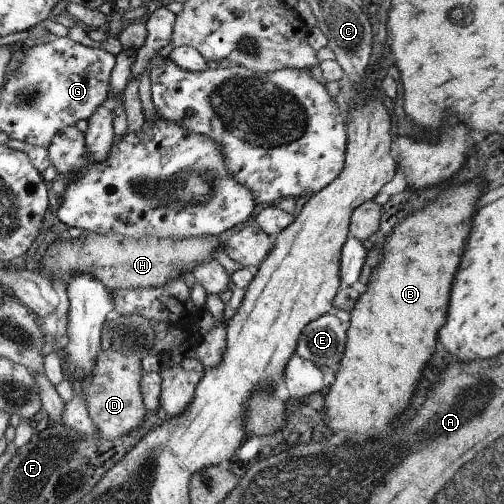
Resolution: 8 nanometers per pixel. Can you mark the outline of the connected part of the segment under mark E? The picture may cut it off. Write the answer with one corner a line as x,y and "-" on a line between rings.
333,312
322,314
309,324
305,324
305,328
299,334
294,353
318,367
335,366
343,354
347,327
347,324
341,323

